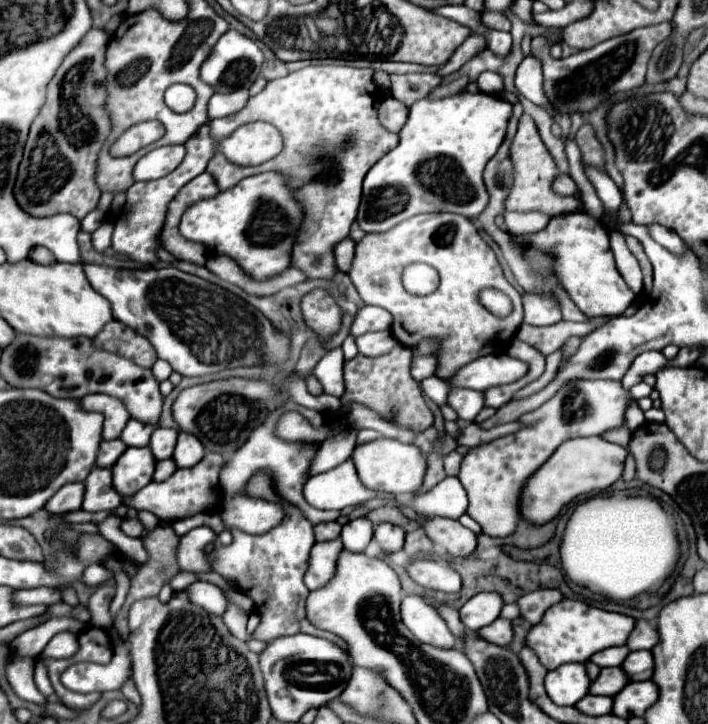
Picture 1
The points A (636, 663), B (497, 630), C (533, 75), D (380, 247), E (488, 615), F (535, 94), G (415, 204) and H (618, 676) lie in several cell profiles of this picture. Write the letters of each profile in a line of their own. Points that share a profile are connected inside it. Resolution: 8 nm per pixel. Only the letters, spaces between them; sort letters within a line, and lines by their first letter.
A
B
C F
D
E
G
H

